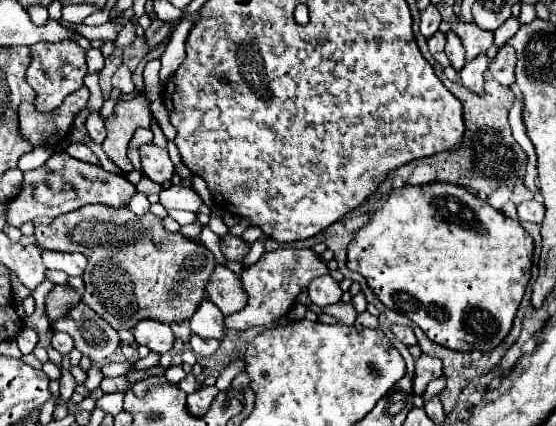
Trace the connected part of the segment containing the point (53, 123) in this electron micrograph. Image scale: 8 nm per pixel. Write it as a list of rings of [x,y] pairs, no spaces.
[[[83,86],[77,92],[69,94],[61,108],[41,114],[33,104],[23,102],[19,108],[19,132],[25,140],[29,140],[35,148],[39,146],[55,146],[65,140],[71,132],[73,120],[81,108],[85,108],[89,100],[89,88]]]

